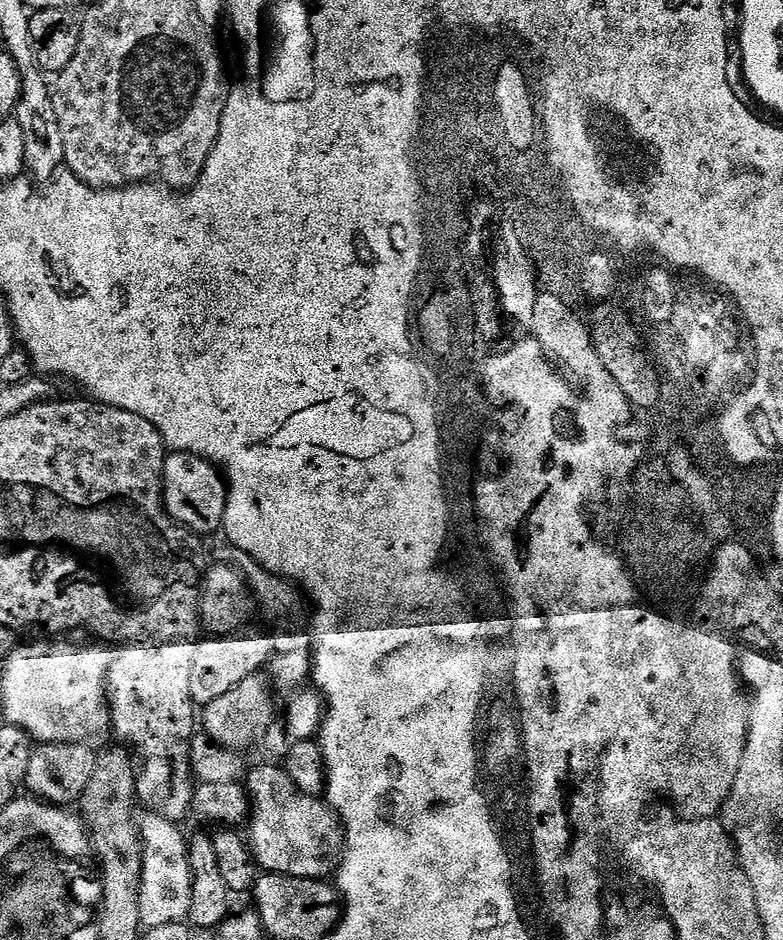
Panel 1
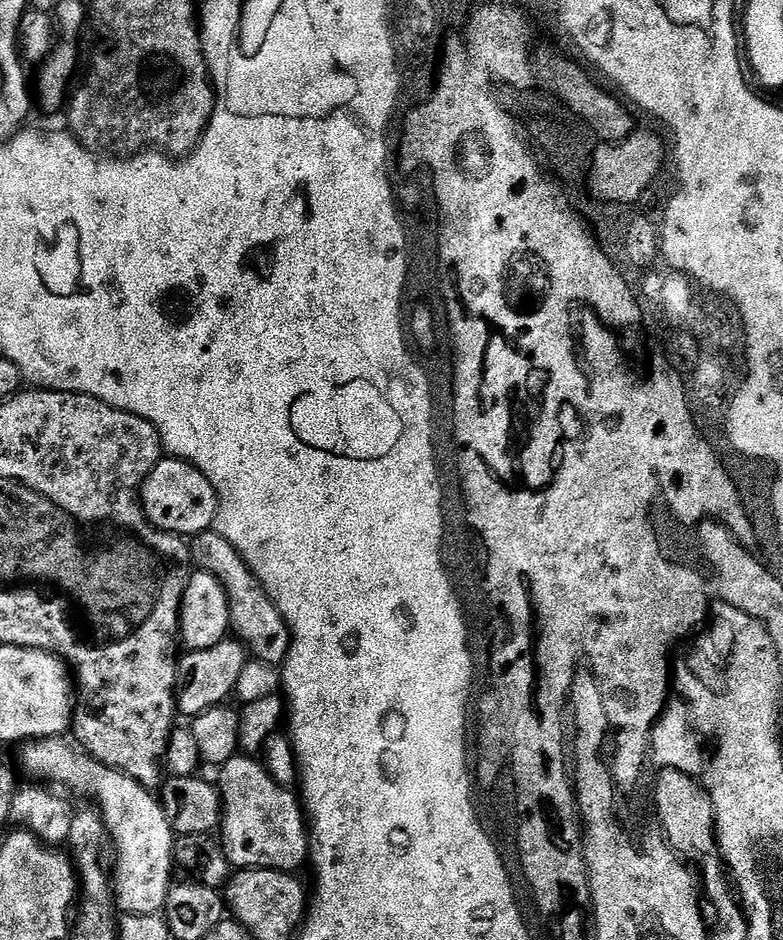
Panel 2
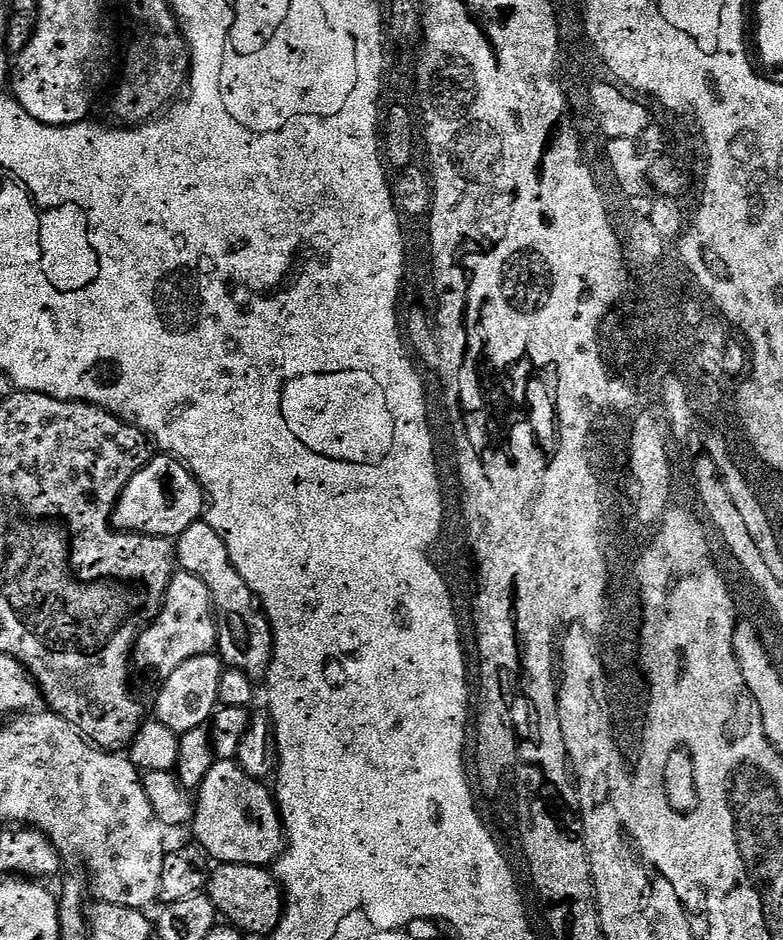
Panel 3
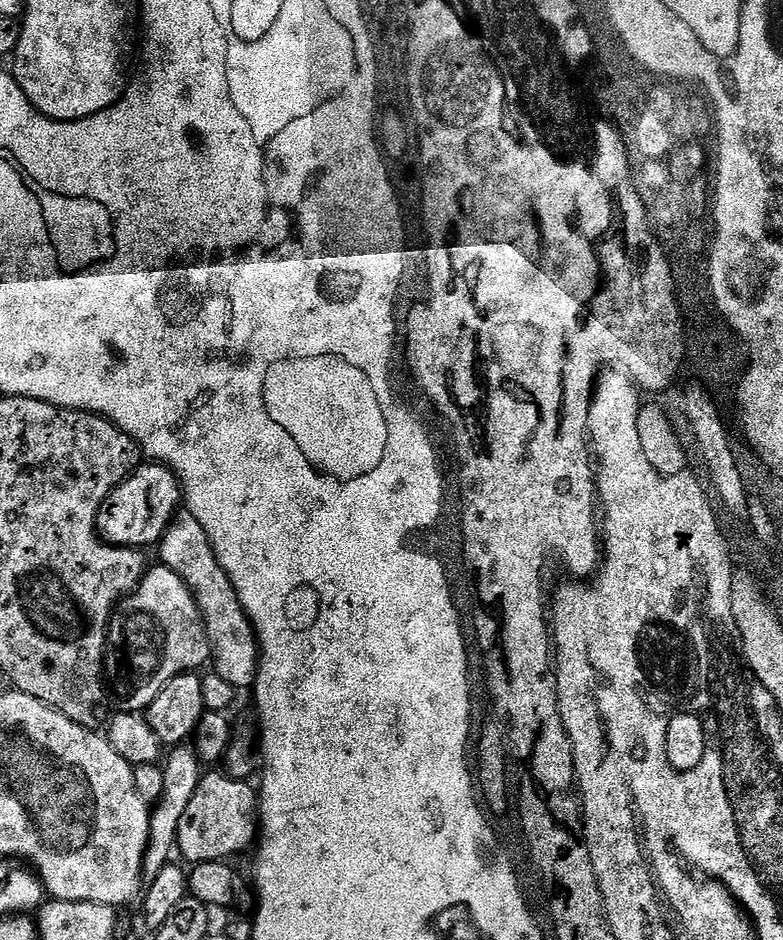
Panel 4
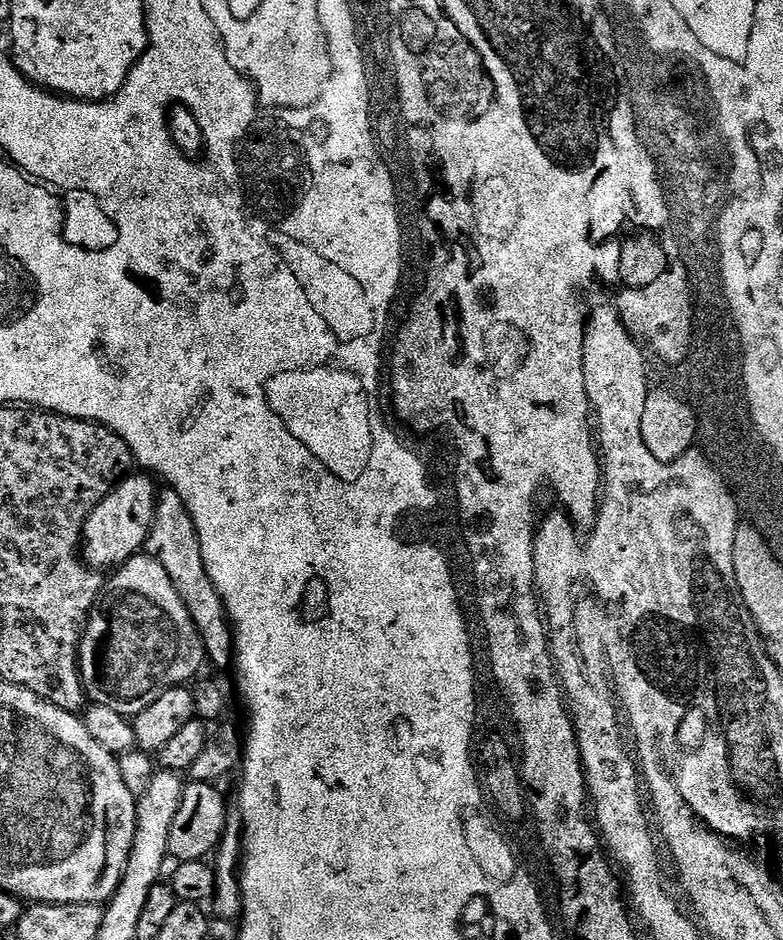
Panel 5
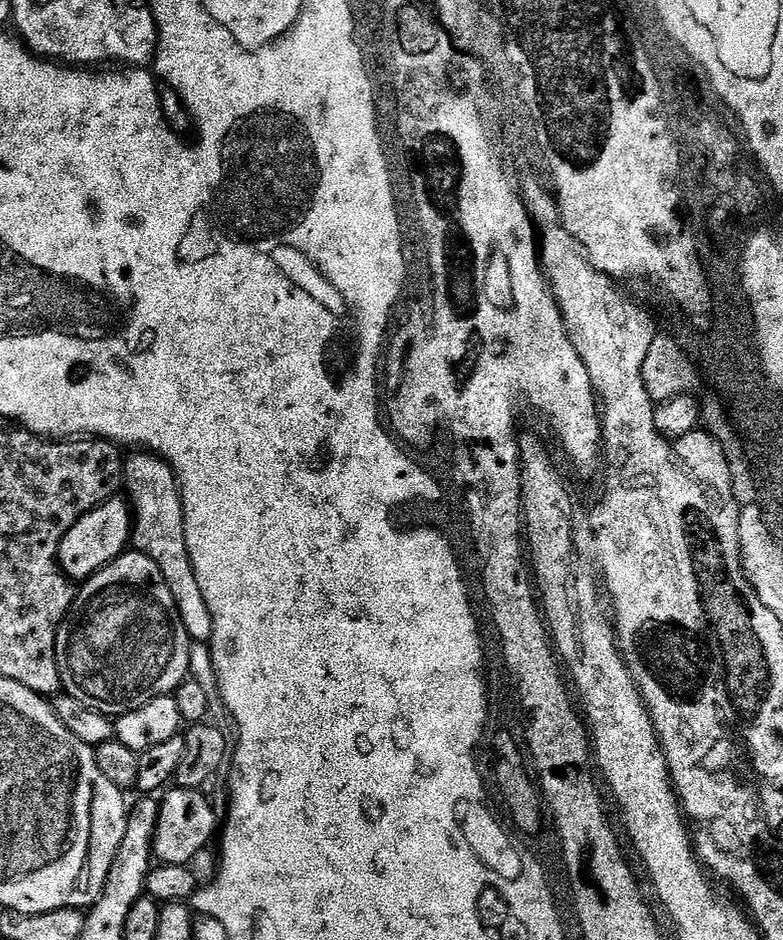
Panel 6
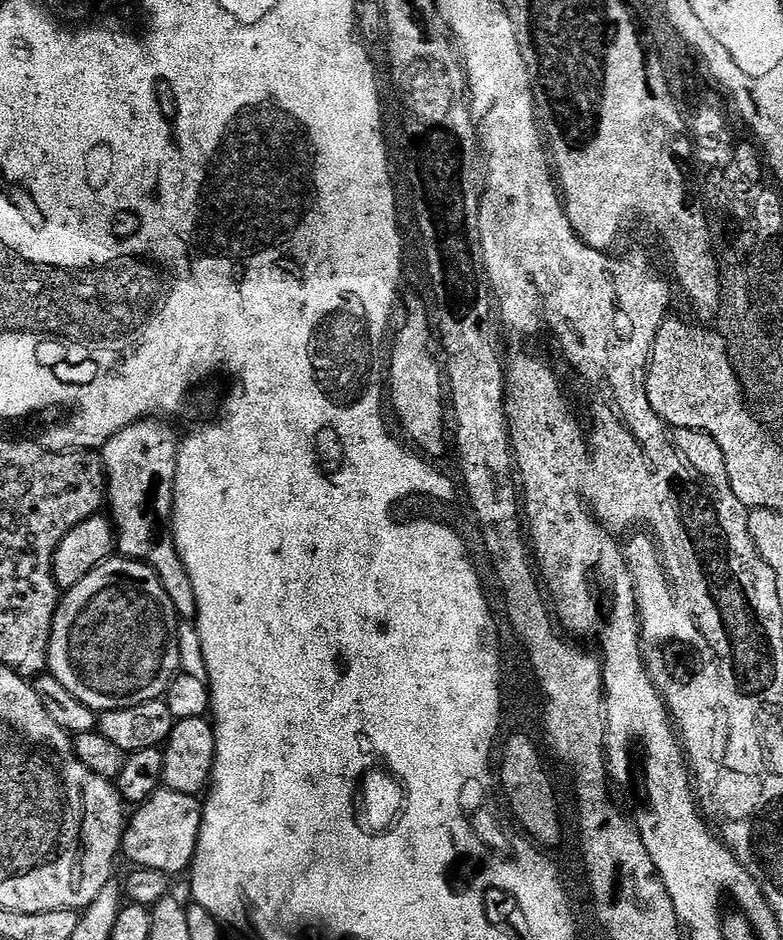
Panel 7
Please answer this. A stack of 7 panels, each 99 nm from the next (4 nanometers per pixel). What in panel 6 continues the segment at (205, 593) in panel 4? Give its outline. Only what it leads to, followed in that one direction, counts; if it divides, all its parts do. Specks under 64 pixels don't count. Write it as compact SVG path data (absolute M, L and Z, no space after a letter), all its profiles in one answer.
M140 450L132 455L136 456L129 455L124 462L123 483L132 509L131 547L137 552L146 554L158 566L158 570L162 570L162 578L166 578L166 586L170 586L170 594L174 594L176 599L175 613L180 625L186 630L189 641L195 642L197 645L199 645L198 643L207 645L212 639L212 615L210 614L210 606L206 606L206 598L202 598L202 586L198 586L198 578L194 578L194 566L190 562L190 550L186 550L184 498L180 494L176 475L172 467L161 456L153 456L147 450Z

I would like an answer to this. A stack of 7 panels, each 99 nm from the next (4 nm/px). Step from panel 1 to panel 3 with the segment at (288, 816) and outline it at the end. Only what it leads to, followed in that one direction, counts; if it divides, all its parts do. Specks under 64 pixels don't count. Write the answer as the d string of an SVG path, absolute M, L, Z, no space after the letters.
M217 760L212 765L210 774L206 774L206 778L200 783L198 791L194 796L194 811L192 814L192 823L190 831L192 831L191 839L199 844L204 849L209 858L221 864L249 864L250 866L265 866L275 865L276 861L284 855L286 851L286 837L284 835L284 823L280 820L280 807L276 805L276 797L271 787L267 788L267 783L261 782L253 778L250 774L246 774L246 770L242 770L240 765L235 760Z

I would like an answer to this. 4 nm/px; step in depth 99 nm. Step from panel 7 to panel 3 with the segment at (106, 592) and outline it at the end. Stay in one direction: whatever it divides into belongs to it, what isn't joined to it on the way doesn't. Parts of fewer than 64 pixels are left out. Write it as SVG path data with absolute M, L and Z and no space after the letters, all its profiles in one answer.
M178 570L172 576L170 586L164 595L164 602L156 619L141 631L134 649L135 667L163 678L174 674L182 662L190 658L207 656L216 648L216 614L212 611L210 590L202 578Z

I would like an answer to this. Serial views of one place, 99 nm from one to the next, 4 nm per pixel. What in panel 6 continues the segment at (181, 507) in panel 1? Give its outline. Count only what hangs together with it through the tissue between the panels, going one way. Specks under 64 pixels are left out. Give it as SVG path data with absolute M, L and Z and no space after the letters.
M117 494L111 500L102 502L94 510L82 514L60 543L58 560L65 576L73 582L89 580L98 570L102 570L110 562L114 562L129 551L132 538L132 509L123 495Z

